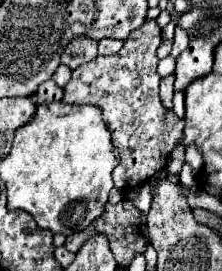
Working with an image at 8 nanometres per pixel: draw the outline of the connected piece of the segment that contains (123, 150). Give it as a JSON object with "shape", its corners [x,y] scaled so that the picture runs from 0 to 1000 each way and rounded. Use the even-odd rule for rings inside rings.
{"shape":[[[658,74],[649,96],[604,111],[532,199],[514,207],[432,207],[414,229],[351,244],[324,266],[315,303],[288,317],[288,384],[423,384],[459,406],[468,450],[505,494],[505,524],[541,561],[541,605],[514,620],[514,686],[577,708],[568,694],[640,686],[667,672],[703,627],[748,620],[766,568],[793,554],[820,517],[829,443],[757,406],[721,376],[703,266],[712,214],[703,177],[721,170],[721,96],[703,74]],[[387,266],[387,303],[369,295]]]}

